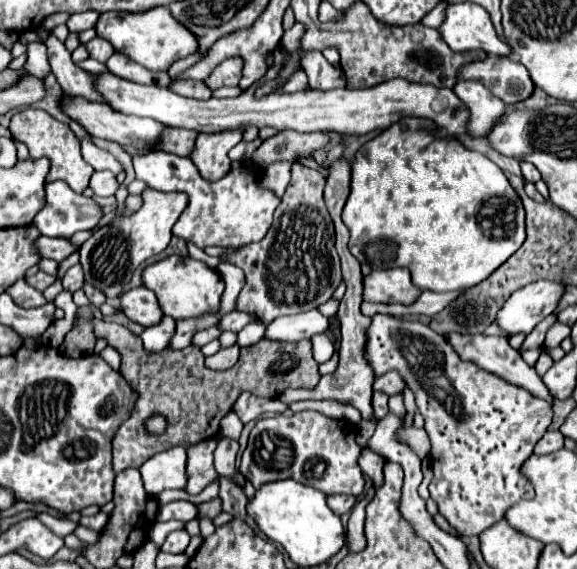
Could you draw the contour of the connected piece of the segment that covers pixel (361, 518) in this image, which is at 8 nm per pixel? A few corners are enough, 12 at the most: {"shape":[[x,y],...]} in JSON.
{"shape":[[375,487],[353,508],[347,523],[349,551],[365,549],[365,508]]}

